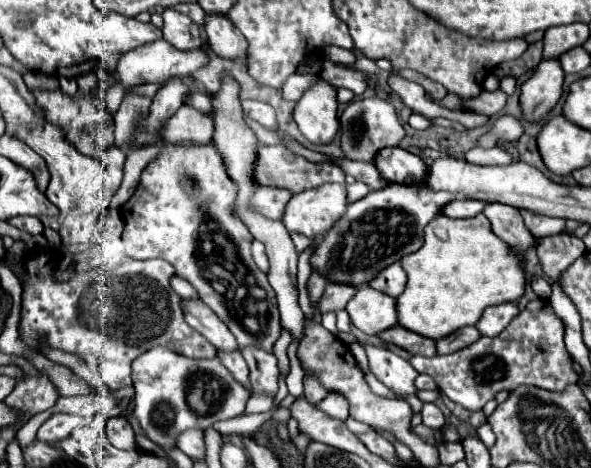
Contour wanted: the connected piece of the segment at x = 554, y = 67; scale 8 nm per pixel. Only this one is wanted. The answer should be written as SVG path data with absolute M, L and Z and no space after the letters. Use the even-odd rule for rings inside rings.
M557 58L543 60L521 86L521 108L527 120L541 120L563 94L565 72Z

